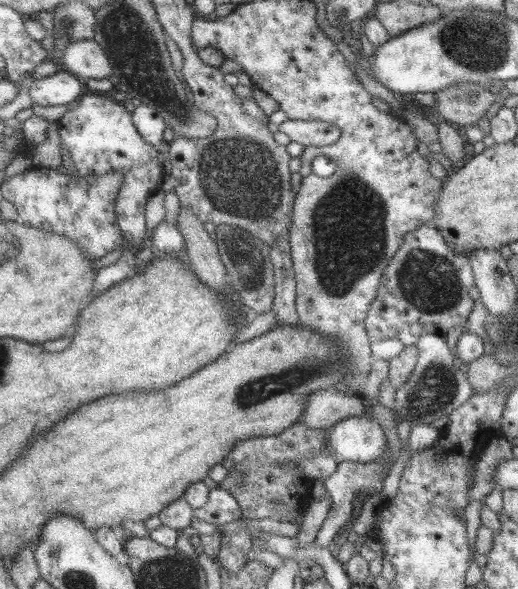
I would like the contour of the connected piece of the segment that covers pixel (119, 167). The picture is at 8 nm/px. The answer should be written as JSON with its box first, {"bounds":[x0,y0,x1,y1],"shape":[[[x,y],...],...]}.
{"bounds":[56,94,163,250],"shape":[[[97,94],[81,95],[80,100],[72,108],[68,108],[56,123],[58,126],[58,137],[60,138],[59,149],[64,148],[64,150],[70,152],[70,160],[74,163],[74,167],[78,170],[80,177],[97,177],[97,175],[114,171],[123,179],[114,205],[115,221],[128,249],[136,250],[144,245],[146,242],[146,225],[144,224],[146,200],[152,193],[160,189],[163,177],[160,164],[158,164],[157,147],[142,140],[124,106],[112,98],[107,99]]]}

